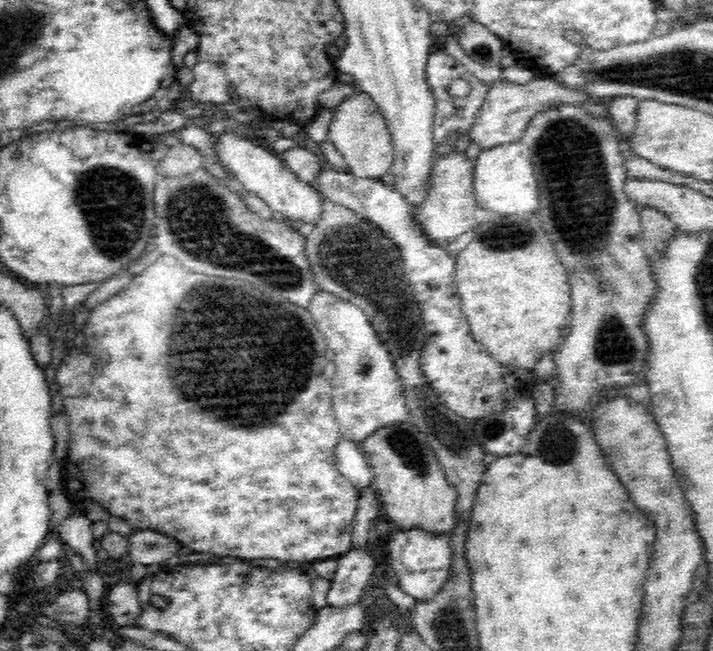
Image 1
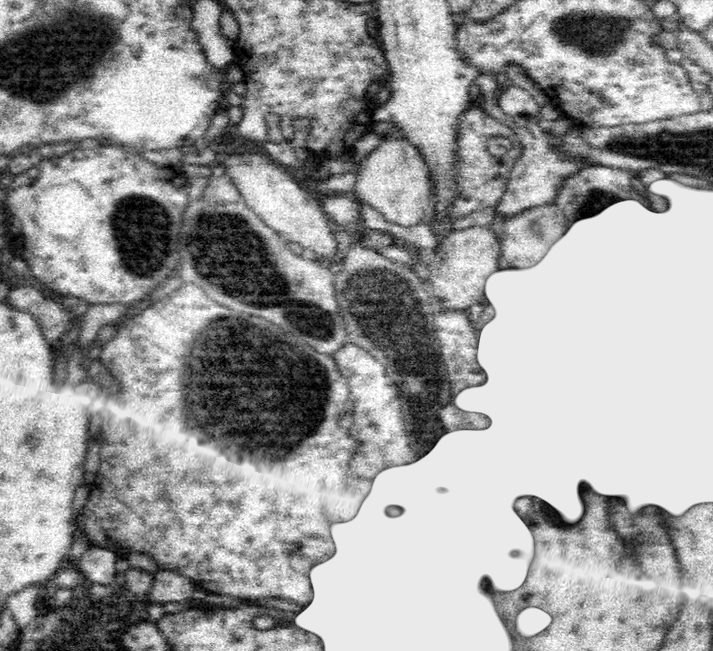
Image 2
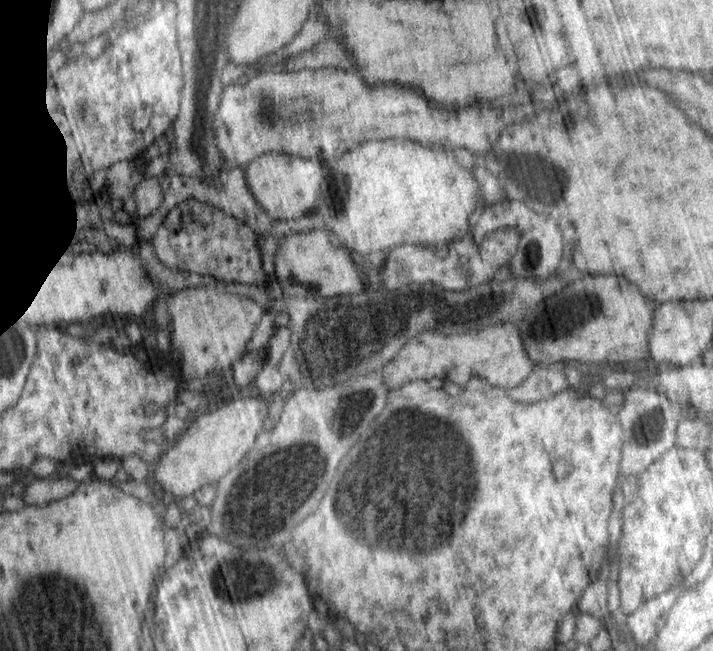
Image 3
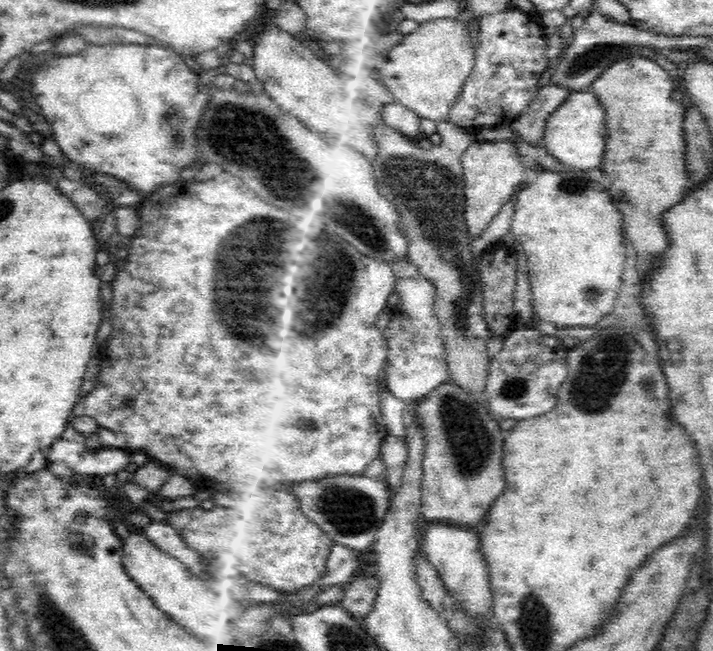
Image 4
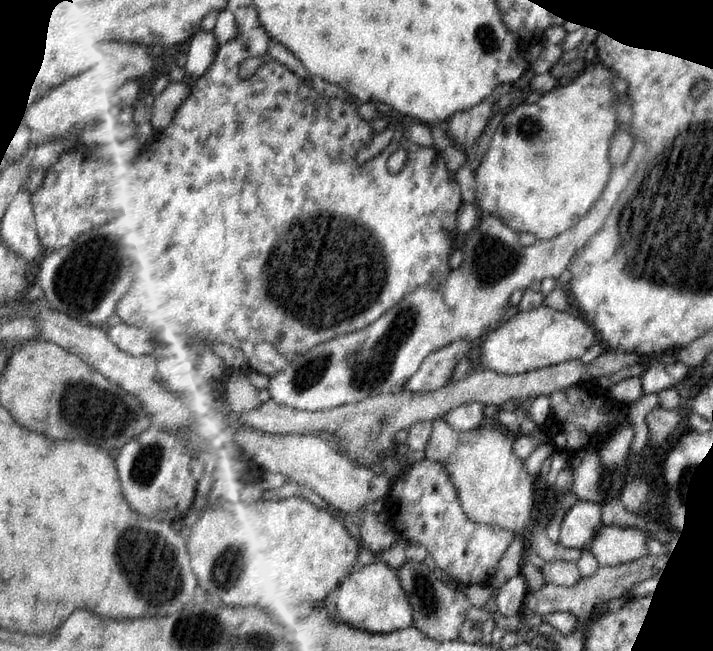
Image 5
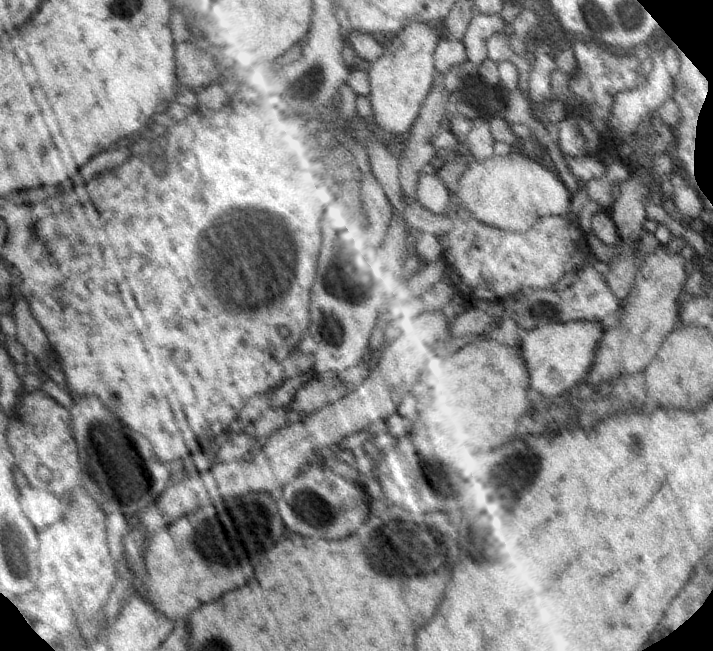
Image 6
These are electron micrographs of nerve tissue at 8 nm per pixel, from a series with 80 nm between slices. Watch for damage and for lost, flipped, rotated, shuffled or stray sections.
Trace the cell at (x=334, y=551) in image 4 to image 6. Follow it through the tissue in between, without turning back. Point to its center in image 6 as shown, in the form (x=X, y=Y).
(x=41, y=510)

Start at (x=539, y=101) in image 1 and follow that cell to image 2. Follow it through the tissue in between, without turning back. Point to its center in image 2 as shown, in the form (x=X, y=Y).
(x=534, y=181)

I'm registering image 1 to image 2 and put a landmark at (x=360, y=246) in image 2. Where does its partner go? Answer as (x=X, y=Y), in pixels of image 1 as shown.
(x=328, y=198)

